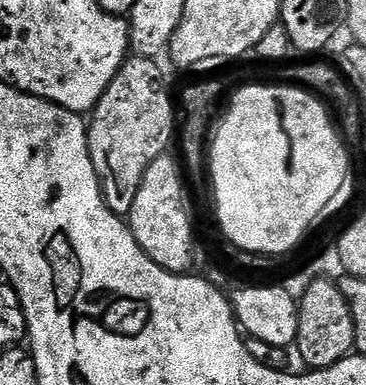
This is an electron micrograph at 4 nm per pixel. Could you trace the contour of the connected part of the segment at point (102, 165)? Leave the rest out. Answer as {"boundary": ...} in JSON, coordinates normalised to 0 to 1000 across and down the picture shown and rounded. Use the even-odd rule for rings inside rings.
{"boundary":[[[355,148],[342,156],[325,190],[292,221],[292,242],[270,252],[265,275],[240,312],[243,395],[260,429],[260,449],[276,473],[276,499],[292,532],[320,558],[350,564],[369,532],[369,512],[380,501],[380,481],[391,481],[391,460],[421,418],[464,390],[462,369],[478,361],[478,247],[462,239],[462,216],[451,208],[451,184],[429,153]]]}

